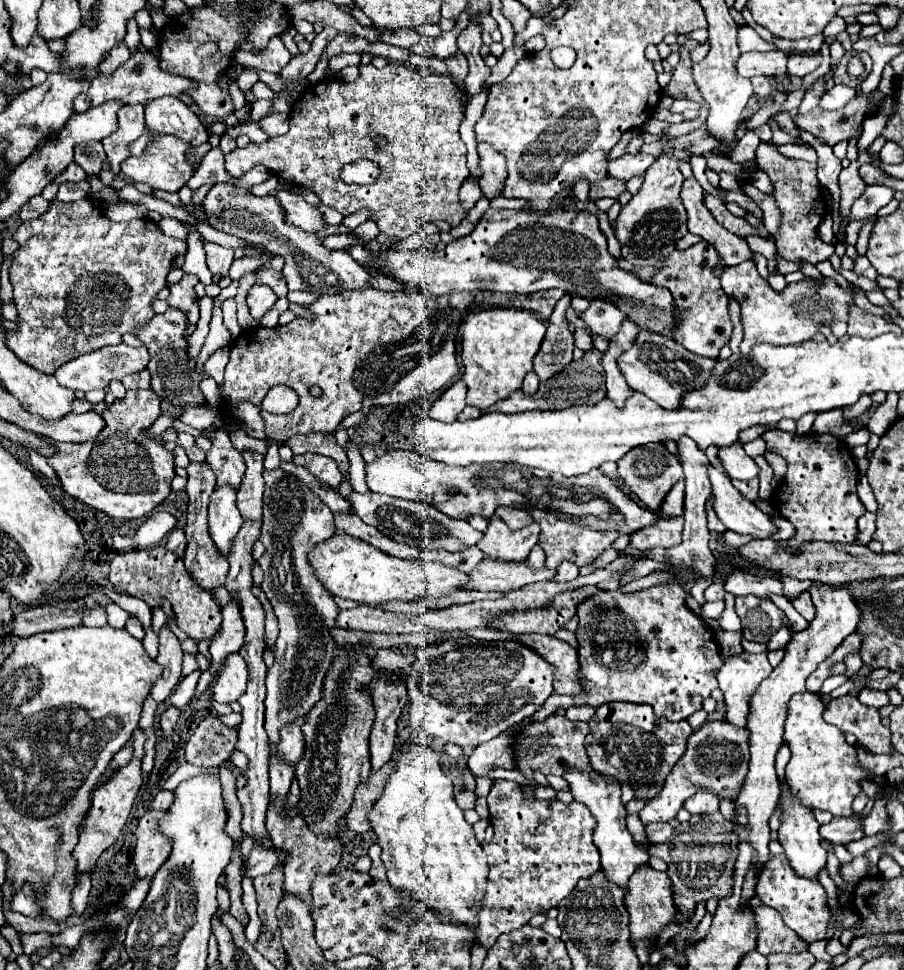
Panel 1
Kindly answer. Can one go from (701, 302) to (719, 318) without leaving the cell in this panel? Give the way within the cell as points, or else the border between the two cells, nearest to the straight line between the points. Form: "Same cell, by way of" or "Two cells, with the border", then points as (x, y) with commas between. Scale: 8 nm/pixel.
Same cell, by way of (716, 318)

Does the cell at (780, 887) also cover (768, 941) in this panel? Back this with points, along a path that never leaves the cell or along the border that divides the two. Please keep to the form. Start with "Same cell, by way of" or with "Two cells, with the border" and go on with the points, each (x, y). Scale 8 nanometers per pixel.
Two cells, with the border (756, 895), (762, 901), (762, 904), (778, 911), (785, 925), (789, 926), (789, 929), (793, 929), (799, 937), (810, 942)

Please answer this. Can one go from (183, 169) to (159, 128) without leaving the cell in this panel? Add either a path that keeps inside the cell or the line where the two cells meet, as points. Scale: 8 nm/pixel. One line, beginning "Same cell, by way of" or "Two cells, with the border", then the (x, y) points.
Two cells, with the border (130, 156), (142, 156), (148, 146), (155, 140), (155, 137), (163, 135), (178, 137), (190, 146)

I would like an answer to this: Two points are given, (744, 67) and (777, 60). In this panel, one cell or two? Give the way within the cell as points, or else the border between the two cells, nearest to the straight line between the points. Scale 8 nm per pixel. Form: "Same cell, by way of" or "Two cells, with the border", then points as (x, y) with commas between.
Same cell, by way of (760, 63)

